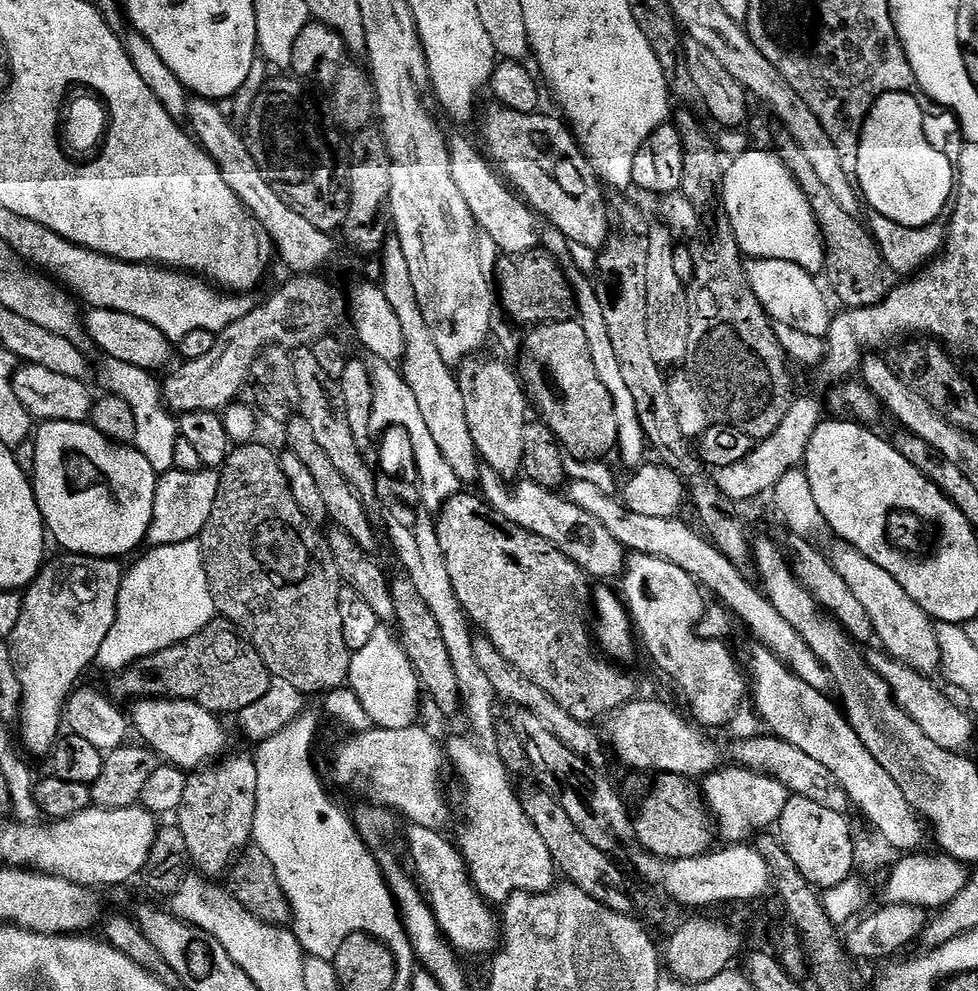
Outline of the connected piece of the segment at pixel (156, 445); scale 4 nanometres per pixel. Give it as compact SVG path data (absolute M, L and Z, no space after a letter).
M105 359L104 384L109 393L120 396L129 403L133 410L134 420L137 422L137 436L135 448L154 466L157 474L163 474L175 469L175 442L181 437L178 420L164 402L164 393L159 379L155 380L153 373L138 366L130 366L126 362Z

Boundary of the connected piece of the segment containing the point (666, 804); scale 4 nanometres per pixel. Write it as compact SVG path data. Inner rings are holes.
M669 772L657 775L653 780L656 781L653 782L652 789L650 789L649 792L645 794L644 796L645 801L641 804L638 810L638 814L636 810L636 815L635 818L633 819L634 835L635 835L634 838L636 842L638 841L640 842L641 845L639 847L643 851L648 851L653 856L660 856L665 860L681 860L682 858L692 858L704 855L704 853L709 851L711 849L711 846L713 845L711 844L711 842L712 842L712 836L714 840L714 832L712 829L712 824L710 821L709 813L707 811L707 807L704 802L703 791L701 791L701 789L697 787L697 785L695 788L695 786L692 785L695 783L689 782L687 779L685 779L685 777L679 776L678 774L670 774Z

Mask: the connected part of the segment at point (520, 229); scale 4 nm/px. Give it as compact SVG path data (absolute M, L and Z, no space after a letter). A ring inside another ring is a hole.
M453 139L448 153L454 182L458 182L458 190L462 190L462 198L466 198L466 206L470 206L479 231L485 237L488 235L501 248L499 250L501 253L509 256L537 251L542 244L541 217L501 179L497 169L486 159L485 153L477 148L464 140Z

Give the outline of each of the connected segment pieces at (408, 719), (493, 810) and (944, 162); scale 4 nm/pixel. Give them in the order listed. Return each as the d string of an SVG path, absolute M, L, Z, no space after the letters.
M384 630L377 631L362 650L351 655L348 686L358 696L364 710L377 727L400 730L413 727L417 721L415 718L422 689L401 641L395 635L392 636Z
M452 734L446 740L446 760L451 771L453 768L460 775L460 784L464 787L464 829L460 832L458 847L476 891L492 906L503 905L515 892L549 892L558 880L556 863L550 850L546 850L546 842L542 842L542 834L534 830L534 822L530 822L520 804L517 789L512 789L512 780L501 753L498 751L495 756L488 756L488 748L484 748L473 735L464 734L461 740L457 740Z
M918 86L914 92L890 92L886 94L886 90L878 90L872 98L866 98L866 102L862 106L858 106L858 126L856 126L856 165L858 166L858 174L854 177L855 187L858 189L859 195L862 197L863 203L868 204L880 216L885 216L892 224L897 224L897 229L903 230L906 228L924 228L930 224L937 223L941 219L940 215L949 207L950 201L954 196L954 189L958 184L958 172L954 167L954 160L947 156L946 153L940 152L940 148L934 141L928 137L929 121L936 122L942 116L942 109L939 104L933 102L930 114L926 114L926 120L923 120L916 108L914 102L924 102L922 98L923 90L918 90Z

